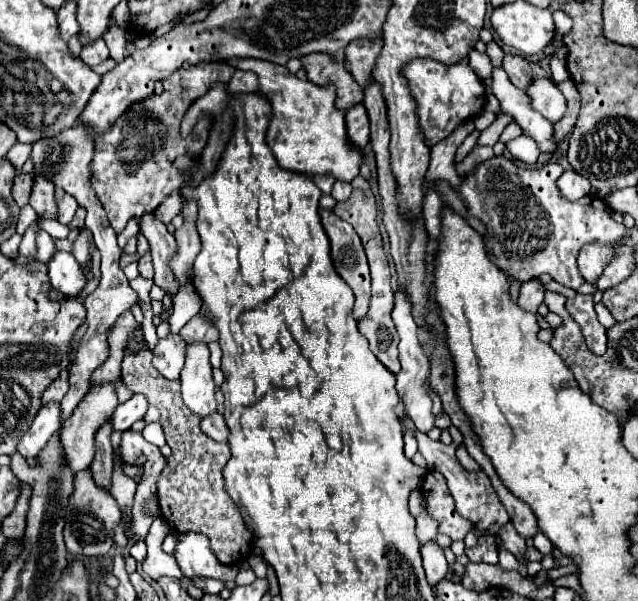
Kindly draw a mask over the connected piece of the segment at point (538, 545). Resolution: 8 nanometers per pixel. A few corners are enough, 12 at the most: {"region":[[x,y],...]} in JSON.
{"region":[[538,529],[534,547],[542,554],[552,552],[550,540]]}

